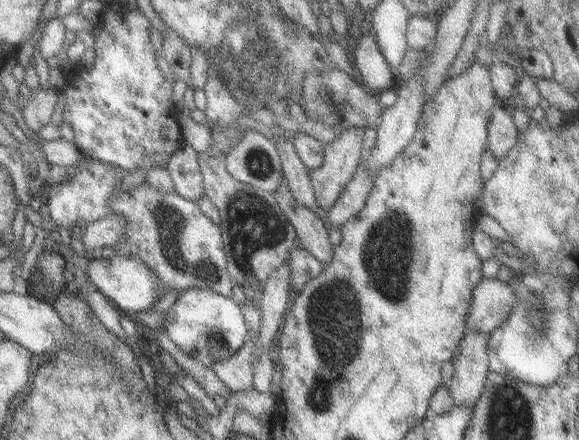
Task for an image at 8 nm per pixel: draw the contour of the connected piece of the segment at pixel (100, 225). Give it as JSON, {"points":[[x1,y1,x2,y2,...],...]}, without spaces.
{"points":[[111,214,85,226,80,239,85,252,101,247,113,249,125,231,125,222,119,216,111,216]]}

